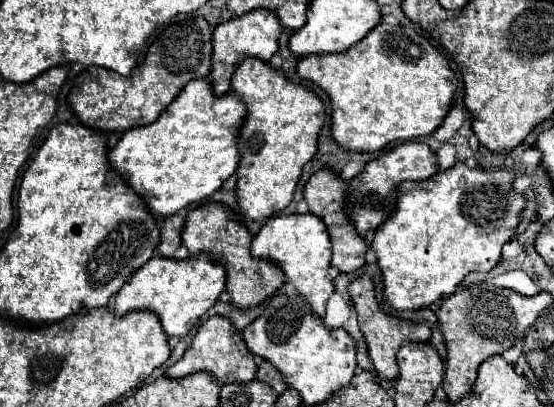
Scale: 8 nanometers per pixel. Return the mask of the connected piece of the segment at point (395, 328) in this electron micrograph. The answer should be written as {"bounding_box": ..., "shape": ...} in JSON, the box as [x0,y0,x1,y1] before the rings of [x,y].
{"bounding_box":[349,275,431,379],"shape":[[[361,275],[357,277],[355,281],[351,281],[349,285],[349,295],[353,299],[353,305],[355,305],[355,311],[359,315],[359,327],[367,339],[367,349],[369,349],[369,357],[371,361],[375,363],[375,369],[377,369],[377,375],[383,377],[383,379],[397,379],[397,373],[399,373],[399,367],[397,367],[397,351],[399,347],[409,339],[409,341],[419,341],[419,343],[425,343],[429,341],[431,337],[431,325],[427,321],[421,321],[421,323],[413,323],[413,321],[403,321],[403,319],[397,319],[397,317],[391,317],[387,315],[377,297],[375,297],[375,283],[369,275]]]}

